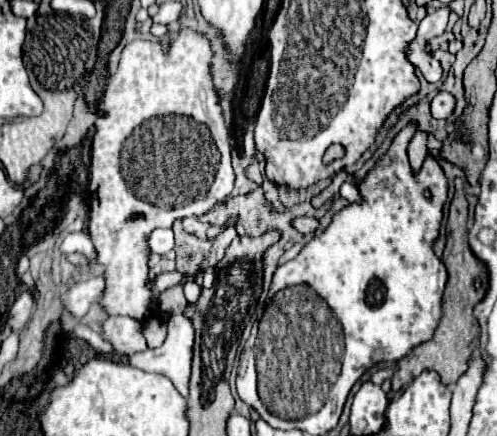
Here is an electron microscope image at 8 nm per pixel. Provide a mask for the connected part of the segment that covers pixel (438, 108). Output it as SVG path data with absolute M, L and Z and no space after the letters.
M439 91L431 103L431 113L435 119L447 119L451 115L451 111L455 109L455 99L453 95Z

